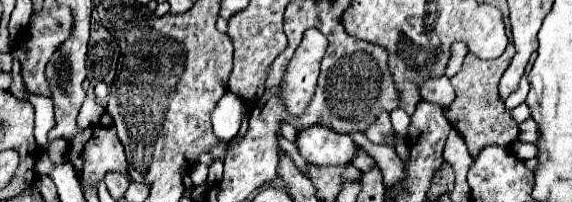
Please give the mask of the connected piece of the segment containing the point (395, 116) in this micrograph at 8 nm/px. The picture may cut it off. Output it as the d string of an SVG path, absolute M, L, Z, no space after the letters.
M395 109L390 113L393 129L396 133L407 136L410 126L410 116L402 109Z

